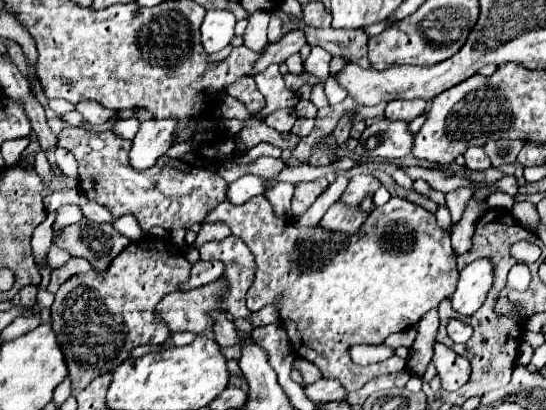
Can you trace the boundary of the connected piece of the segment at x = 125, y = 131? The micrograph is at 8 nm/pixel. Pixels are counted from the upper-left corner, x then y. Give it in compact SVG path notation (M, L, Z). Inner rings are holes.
M135 118L127 120L117 119L114 123L112 131L124 139L132 140L138 132L139 127L140 122Z

